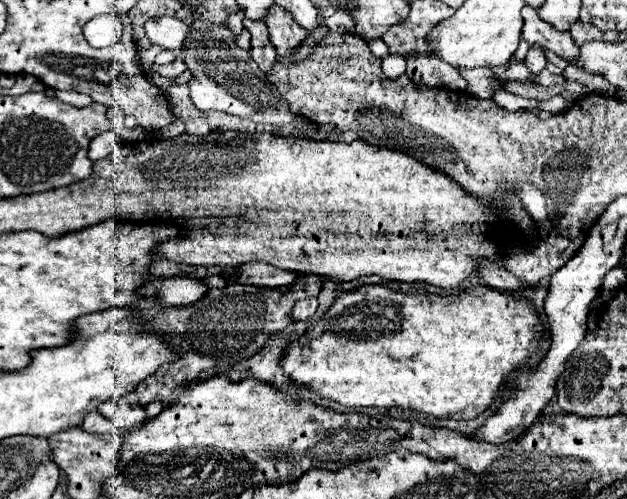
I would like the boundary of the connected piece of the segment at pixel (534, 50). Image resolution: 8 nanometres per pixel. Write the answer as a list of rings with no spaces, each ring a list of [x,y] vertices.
[[[532,46],[530,52],[528,52],[528,56],[526,56],[526,60],[524,60],[524,64],[530,68],[532,74],[538,74],[540,70],[544,70],[544,66],[546,66],[544,50],[538,48],[538,46]]]

